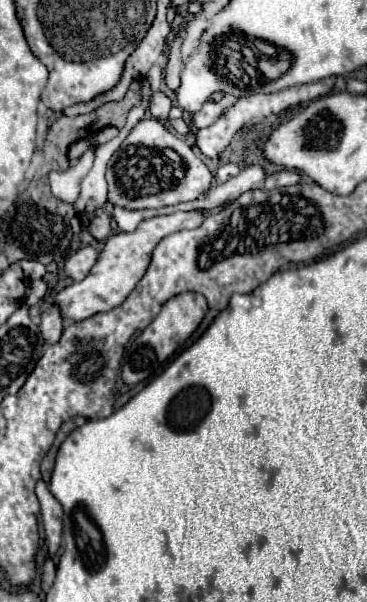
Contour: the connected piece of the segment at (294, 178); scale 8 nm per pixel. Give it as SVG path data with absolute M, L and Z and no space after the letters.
M283 170L283 172L277 172L273 174L267 182L265 182L265 188L277 188L277 186L291 186L291 184L299 184L303 178L299 172L289 172L289 170Z

